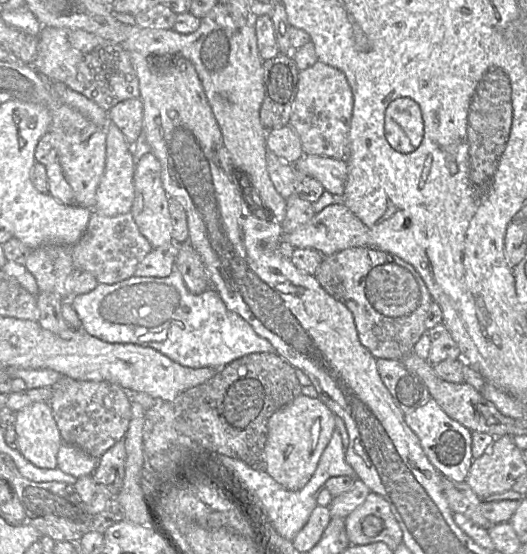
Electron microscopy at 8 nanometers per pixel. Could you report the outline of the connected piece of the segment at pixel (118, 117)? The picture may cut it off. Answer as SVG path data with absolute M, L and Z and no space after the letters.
M139 97L120 101L107 111L107 115L121 130L128 144L135 142L142 133L144 107Z

